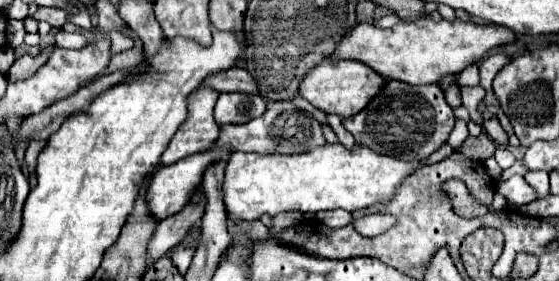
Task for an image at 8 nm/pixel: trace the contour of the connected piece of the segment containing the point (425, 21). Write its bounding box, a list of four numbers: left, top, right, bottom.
[331,18,515,84]

